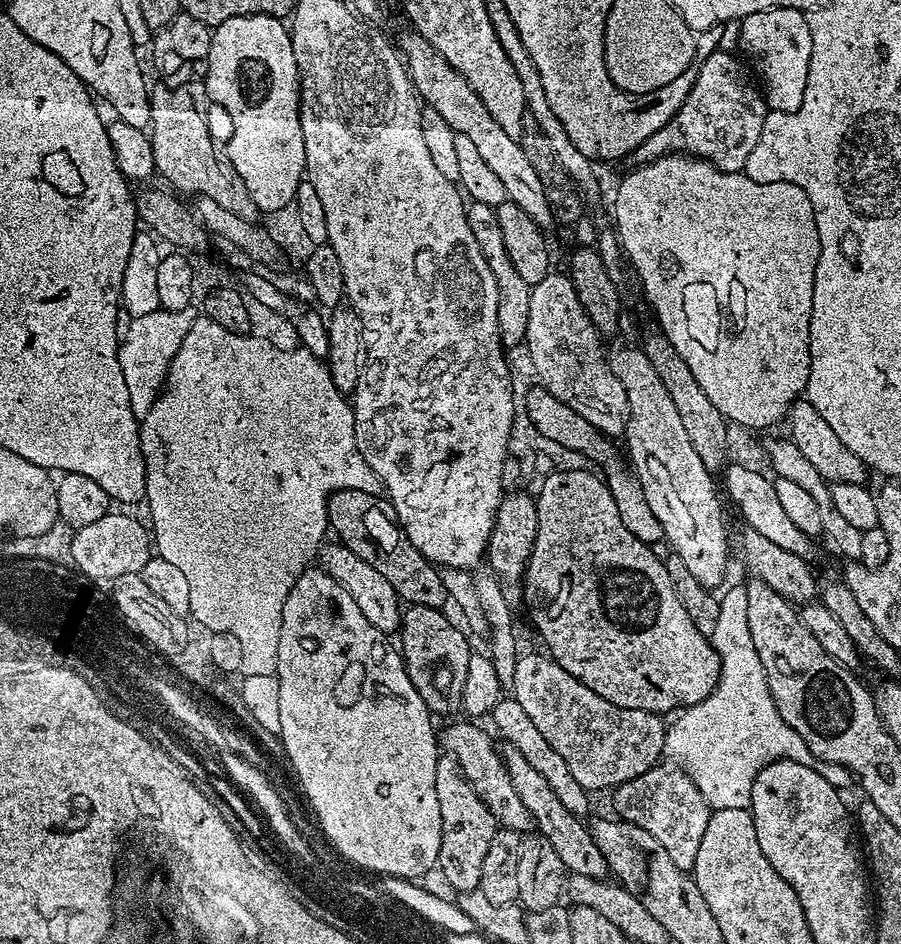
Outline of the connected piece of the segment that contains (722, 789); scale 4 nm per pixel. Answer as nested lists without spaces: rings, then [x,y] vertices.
[[[737,586],[719,597],[720,609],[714,634],[710,637],[720,659],[720,677],[714,690],[702,702],[683,709],[664,733],[664,756],[684,769],[694,786],[713,809],[748,808],[752,802],[754,778],[775,760],[793,760],[822,774],[826,782],[843,786],[853,783],[851,772],[812,756],[808,746],[783,721],[767,686],[766,674],[750,638],[746,622],[746,590]]]

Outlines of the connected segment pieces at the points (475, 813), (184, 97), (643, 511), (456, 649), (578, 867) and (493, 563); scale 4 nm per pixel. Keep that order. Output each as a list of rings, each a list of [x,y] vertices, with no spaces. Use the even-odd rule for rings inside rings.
[[[444,754],[436,761],[434,790],[438,790],[438,810],[442,810],[442,846],[438,866],[457,894],[479,889],[482,861],[490,850],[490,842],[498,827],[494,814],[482,802],[470,781],[464,777],[453,756]]]
[[[180,82],[177,88],[160,88],[150,96],[150,135],[154,146],[154,166],[159,179],[173,184],[175,191],[193,192],[193,197],[214,198],[218,206],[230,210],[238,218],[255,221],[258,209],[246,182],[238,178],[231,166],[220,169],[220,160],[216,157],[216,144],[212,141],[212,132],[208,129],[208,108],[210,101],[203,83]]]
[[[535,386],[528,392],[528,397],[522,400],[522,408],[528,411],[528,420],[532,423],[532,428],[544,440],[549,440],[552,444],[557,444],[560,448],[565,448],[568,452],[577,452],[580,456],[585,456],[592,465],[602,473],[606,481],[610,494],[618,506],[618,518],[622,518],[622,526],[638,538],[638,542],[649,546],[656,546],[664,540],[662,522],[654,518],[654,510],[650,510],[650,502],[646,502],[646,494],[640,485],[640,479],[635,476],[633,469],[626,463],[625,457],[615,448],[613,441],[599,432],[582,414],[570,410],[566,402],[558,402],[542,386]]]
[[[413,604],[403,609],[398,629],[398,651],[404,658],[404,668],[408,671],[410,682],[414,682],[414,690],[418,690],[429,712],[437,717],[461,711],[466,670],[474,655],[474,648],[464,637],[465,629],[459,623],[456,625],[446,613],[439,608]]]
[[[505,743],[502,755],[506,770],[514,782],[514,790],[518,790],[518,798],[522,798],[522,806],[526,806],[526,810],[530,810],[535,831],[544,836],[546,842],[550,842],[550,846],[554,846],[558,858],[562,858],[565,873],[577,872],[597,878],[607,877],[609,875],[608,863],[602,850],[598,850],[598,846],[592,841],[591,827],[581,817],[570,814],[570,810],[566,810],[566,806],[562,806],[558,794],[554,794],[554,790],[550,790],[550,782],[546,782],[546,778],[542,778],[542,774],[538,774],[538,770],[534,770],[534,766],[530,766],[530,762],[526,762],[522,750]]]
[[[509,491],[501,499],[496,520],[492,523],[492,533],[488,539],[486,553],[487,571],[500,581],[500,593],[512,609],[521,607],[524,599],[524,571],[530,562],[530,554],[534,550],[534,538],[538,534],[538,510],[536,501],[524,492]]]

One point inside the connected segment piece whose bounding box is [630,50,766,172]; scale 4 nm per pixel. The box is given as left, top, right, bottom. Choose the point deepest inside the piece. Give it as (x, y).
(720, 118)

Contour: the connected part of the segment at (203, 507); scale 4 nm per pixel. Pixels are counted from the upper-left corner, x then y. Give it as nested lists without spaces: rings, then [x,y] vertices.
[[[198,318],[194,326],[190,326],[190,334],[186,334],[178,354],[174,354],[174,362],[170,362],[168,378],[164,391],[150,406],[150,414],[140,420],[140,445],[142,458],[146,466],[146,490],[144,500],[148,504],[150,535],[154,541],[155,555],[166,558],[182,570],[187,584],[190,586],[190,602],[195,608],[196,616],[207,624],[212,633],[234,634],[242,646],[242,666],[240,672],[244,676],[254,674],[276,675],[278,666],[278,638],[282,634],[282,606],[296,585],[296,579],[313,563],[325,543],[324,531],[329,531],[328,499],[338,490],[362,490],[365,494],[381,495],[385,491],[378,474],[370,470],[366,458],[356,445],[354,434],[354,414],[349,397],[334,386],[334,378],[330,378],[327,363],[315,356],[303,346],[296,346],[293,352],[287,352],[260,336],[252,336],[242,332],[226,330],[218,322],[207,318]]]

